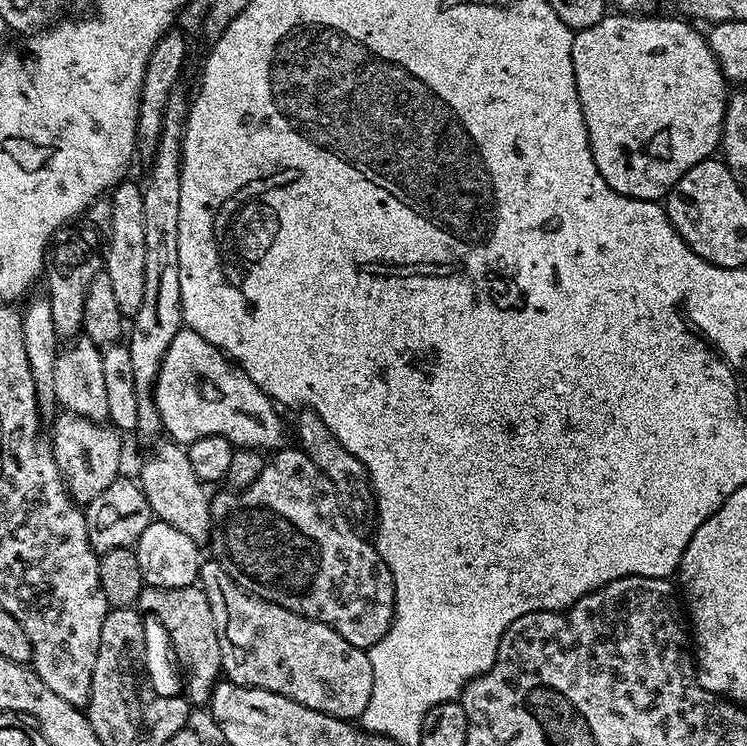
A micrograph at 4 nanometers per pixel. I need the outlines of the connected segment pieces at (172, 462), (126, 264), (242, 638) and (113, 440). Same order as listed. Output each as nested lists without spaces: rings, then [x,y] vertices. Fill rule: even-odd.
[[[175,442],[160,444],[144,460],[140,468],[138,483],[146,494],[146,502],[150,506],[153,517],[161,524],[174,526],[174,530],[182,530],[186,538],[201,546],[209,543],[212,535],[212,505],[205,485],[194,474],[190,466],[187,451]]]
[[[121,182],[111,189],[112,223],[106,240],[103,271],[108,273],[110,287],[118,301],[121,316],[131,318],[138,314],[146,291],[146,233],[142,231],[142,198],[144,189],[139,183]]]
[[[214,558],[205,559],[201,563],[198,584],[204,589],[210,602],[210,610],[214,610],[214,622],[222,646],[222,672],[227,679],[233,684],[241,684],[243,688],[261,688],[274,694],[282,694],[310,710],[318,710],[339,720],[359,721],[370,702],[374,686],[374,674],[365,649],[346,642],[342,634],[322,622],[299,616],[244,591]]]
[[[67,410],[61,411],[51,423],[50,443],[54,462],[58,462],[58,470],[73,500],[81,506],[86,506],[121,475],[121,433],[107,423],[75,416]]]

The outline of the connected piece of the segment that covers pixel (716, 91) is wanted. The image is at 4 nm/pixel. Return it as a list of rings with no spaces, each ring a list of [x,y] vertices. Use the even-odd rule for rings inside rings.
[[[605,14],[605,16],[598,21],[594,26],[589,28],[579,29],[573,35],[572,38],[572,61],[574,62],[574,82],[576,83],[576,89],[578,90],[578,98],[580,99],[580,105],[582,106],[582,114],[584,115],[584,121],[586,122],[586,130],[588,131],[588,141],[590,142],[590,150],[592,151],[592,157],[594,162],[598,166],[598,170],[602,174],[602,178],[605,182],[614,189],[619,196],[629,196],[635,200],[650,200],[653,202],[660,202],[667,197],[667,194],[671,188],[676,185],[678,178],[682,178],[682,174],[686,174],[686,170],[690,170],[694,166],[698,166],[698,162],[709,159],[720,147],[720,136],[724,133],[724,105],[730,95],[730,88],[727,88],[726,79],[723,73],[720,71],[720,64],[716,61],[715,55],[711,52],[711,48],[708,45],[705,33],[699,32],[696,27],[693,26],[687,19],[675,18],[671,20],[668,16],[646,16],[648,14]]]

